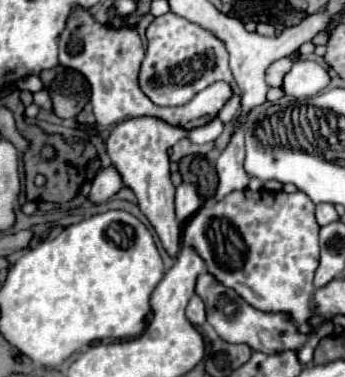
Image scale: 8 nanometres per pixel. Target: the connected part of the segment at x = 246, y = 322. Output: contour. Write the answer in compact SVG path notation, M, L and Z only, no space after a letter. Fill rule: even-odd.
M203 272L197 276L195 294L205 302L207 310L207 324L215 328L215 332L231 344L247 344L253 352L263 354L279 354L285 350L297 352L309 340L309 332L301 332L299 326L293 322L291 314L287 312L261 312L247 304L235 290L221 286L211 274Z

